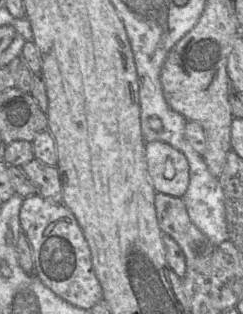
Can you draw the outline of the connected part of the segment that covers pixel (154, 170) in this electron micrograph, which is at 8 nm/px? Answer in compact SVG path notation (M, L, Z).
M161 141L145 144L147 172L156 192L182 198L189 185L189 165L182 152Z

